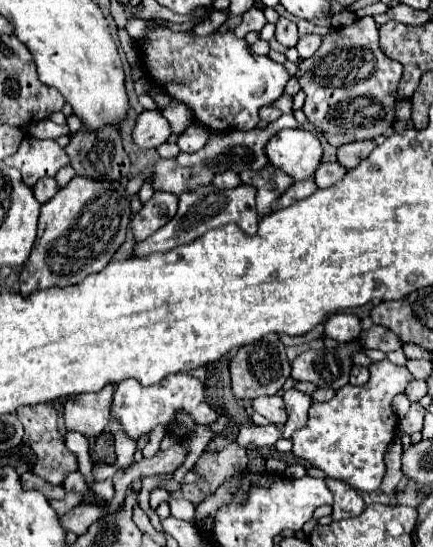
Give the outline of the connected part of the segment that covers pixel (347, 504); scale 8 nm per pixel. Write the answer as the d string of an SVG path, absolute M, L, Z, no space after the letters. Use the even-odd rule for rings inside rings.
M326 478L326 484L330 484L330 490L334 492L334 504L332 504L334 520L352 518L352 516L362 514L366 504L354 488L350 488L348 484L342 484L342 480L334 480L334 478Z

